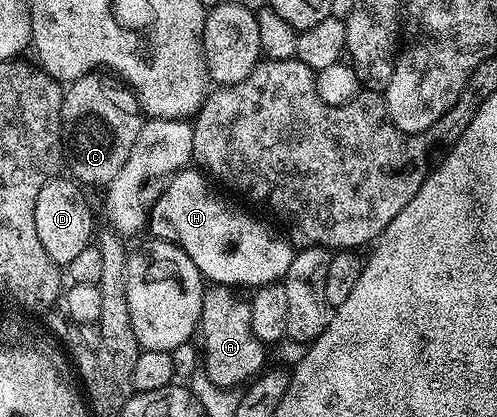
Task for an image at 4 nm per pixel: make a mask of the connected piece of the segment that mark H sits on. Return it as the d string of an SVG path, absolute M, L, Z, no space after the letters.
M186 169L177 172L164 184L161 195L153 202L149 211L147 231L153 239L164 239L166 243L174 243L199 269L199 273L210 284L231 287L234 289L256 289L284 280L287 269L291 269L291 261L295 248L284 234L272 231L265 223L260 223L253 215L232 207L225 199L220 199L212 191L210 180L200 170Z

